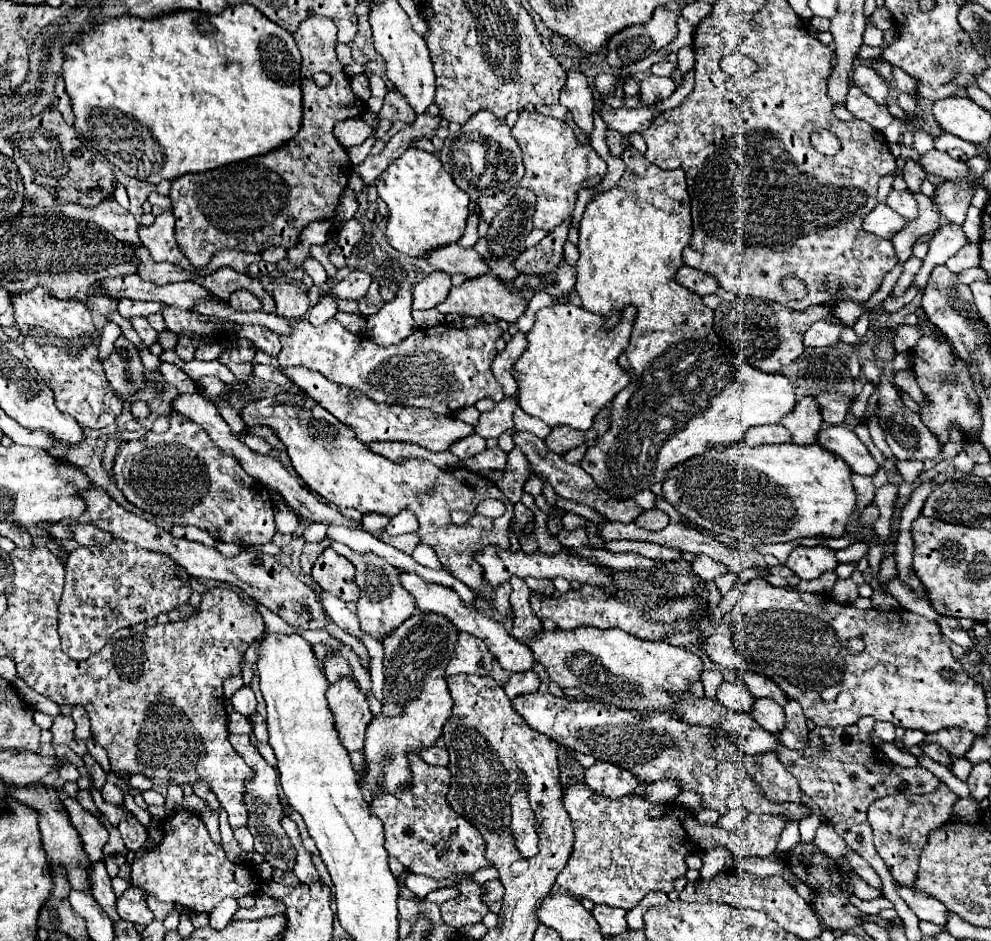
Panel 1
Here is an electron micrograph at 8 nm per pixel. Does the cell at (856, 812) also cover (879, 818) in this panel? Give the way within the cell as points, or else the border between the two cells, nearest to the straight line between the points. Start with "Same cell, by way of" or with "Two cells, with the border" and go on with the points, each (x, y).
Two cells, with the border (890, 872), (884, 860), (876, 851), (873, 842), (873, 829), (867, 818), (868, 807), (874, 801), (895, 794), (909, 796), (924, 794)

